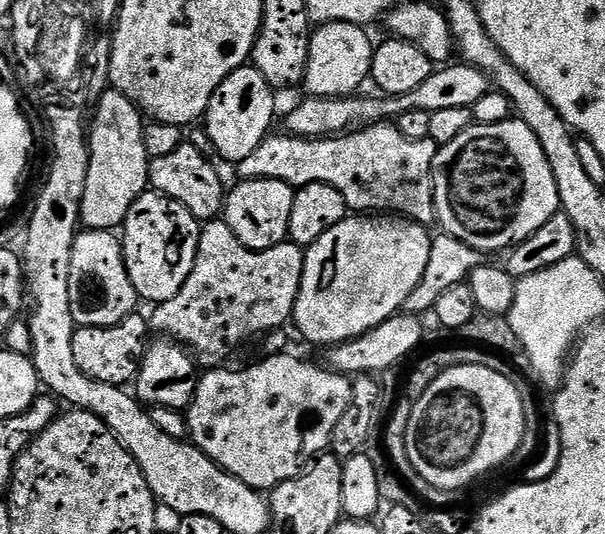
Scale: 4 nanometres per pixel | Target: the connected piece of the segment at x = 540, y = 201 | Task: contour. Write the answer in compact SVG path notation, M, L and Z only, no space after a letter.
M519 119L493 125L473 123L458 139L439 146L432 182L439 228L484 255L522 243L550 215L561 212L554 171L550 171L542 143Z

